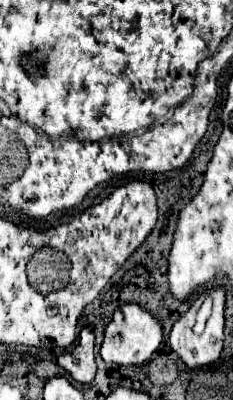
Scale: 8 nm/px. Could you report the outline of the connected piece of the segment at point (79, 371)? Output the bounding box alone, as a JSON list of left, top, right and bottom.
[56,328,96,384]

